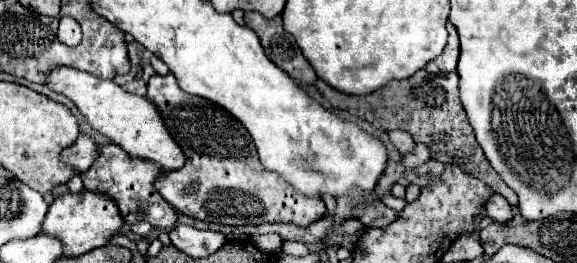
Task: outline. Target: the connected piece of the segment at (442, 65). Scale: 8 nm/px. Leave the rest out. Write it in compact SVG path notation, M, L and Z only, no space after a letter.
M447 23L447 31L449 31L447 45L445 45L445 49L443 49L443 53L439 57L435 57L433 61L429 61L425 65L427 73L449 73L449 71L455 71L455 67L457 67L457 59L459 59L457 29L451 23Z

